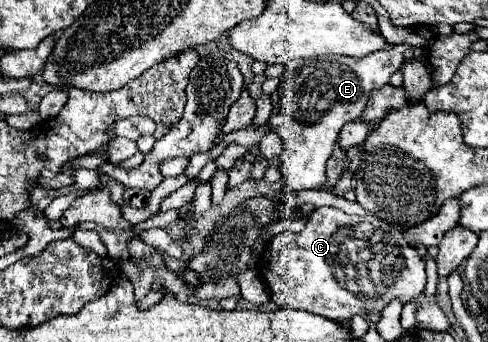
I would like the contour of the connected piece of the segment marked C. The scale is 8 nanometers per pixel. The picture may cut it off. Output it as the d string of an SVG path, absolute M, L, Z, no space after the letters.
M320 206L316 208L304 230L302 232L282 232L282 234L276 234L272 240L270 240L270 248L266 252L266 258L262 260L262 268L260 268L260 274L262 278L266 280L268 284L268 290L270 290L270 300L278 306L278 308L284 308L284 310L306 310L306 312L312 312L312 314L318 314L318 316L328 316L328 320L340 320L340 324L352 324L352 316L354 314L370 314L370 312L380 312L384 310L384 306L388 306L394 298L398 298L402 304L408 304L412 300L416 300L424 288L426 288L426 272L424 272L424 262L420 258L420 254L410 248L408 244L404 246L398 246L398 244L390 244L388 242L388 226L378 220L378 218L372 218L372 216L354 216L354 214L346 214L342 212L340 208L328 208L328 206Z

